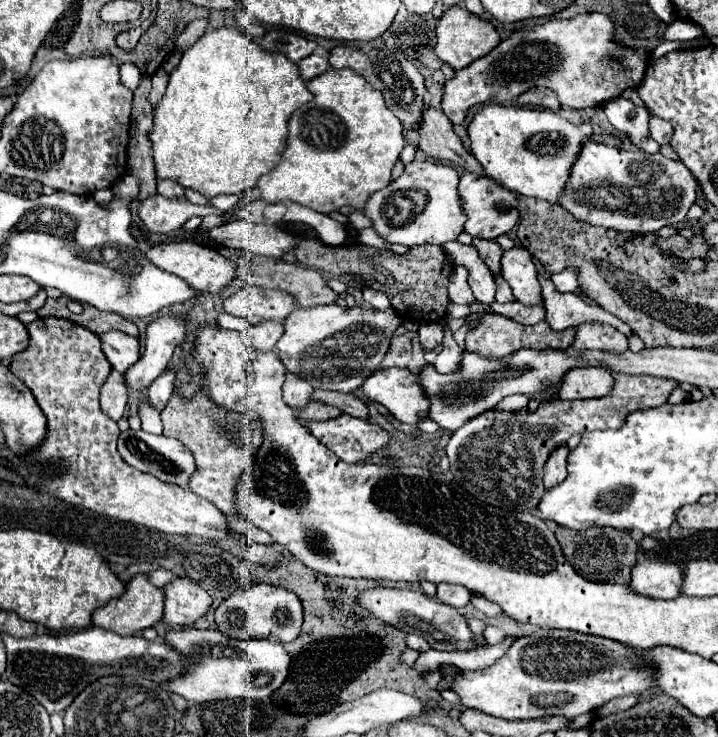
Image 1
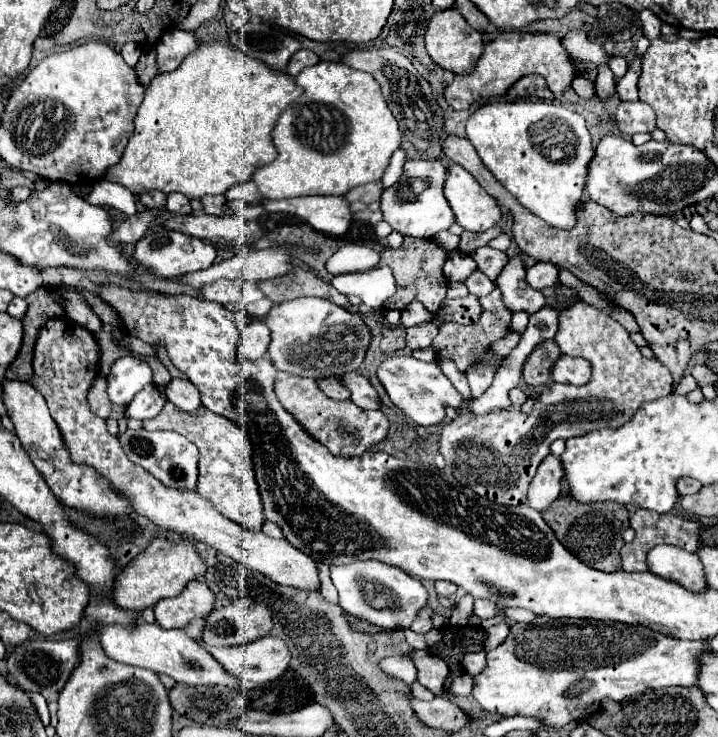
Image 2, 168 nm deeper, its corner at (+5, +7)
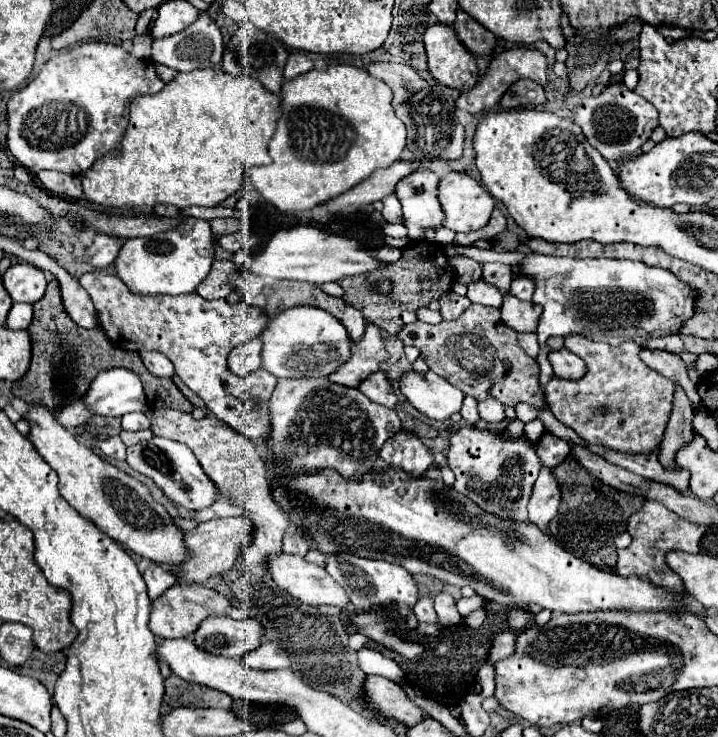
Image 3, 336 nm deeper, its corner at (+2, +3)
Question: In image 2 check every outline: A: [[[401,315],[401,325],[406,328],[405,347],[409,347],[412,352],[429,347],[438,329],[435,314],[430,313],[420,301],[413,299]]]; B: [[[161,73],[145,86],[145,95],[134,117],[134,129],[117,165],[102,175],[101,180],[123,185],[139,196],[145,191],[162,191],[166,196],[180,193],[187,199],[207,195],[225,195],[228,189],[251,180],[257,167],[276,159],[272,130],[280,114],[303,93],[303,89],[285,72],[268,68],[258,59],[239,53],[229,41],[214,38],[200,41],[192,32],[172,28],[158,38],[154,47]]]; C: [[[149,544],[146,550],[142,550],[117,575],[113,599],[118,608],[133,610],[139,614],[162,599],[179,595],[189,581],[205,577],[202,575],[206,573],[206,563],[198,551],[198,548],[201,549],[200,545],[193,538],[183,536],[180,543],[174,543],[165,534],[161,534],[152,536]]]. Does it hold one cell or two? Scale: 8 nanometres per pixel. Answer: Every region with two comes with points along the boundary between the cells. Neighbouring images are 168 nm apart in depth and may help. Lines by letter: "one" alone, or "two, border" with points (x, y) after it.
A: two, border (434, 320), (413, 324), (406, 328)
B: two, border (203, 42), (197, 49), (190, 52), (174, 70), (161, 72)
C: one

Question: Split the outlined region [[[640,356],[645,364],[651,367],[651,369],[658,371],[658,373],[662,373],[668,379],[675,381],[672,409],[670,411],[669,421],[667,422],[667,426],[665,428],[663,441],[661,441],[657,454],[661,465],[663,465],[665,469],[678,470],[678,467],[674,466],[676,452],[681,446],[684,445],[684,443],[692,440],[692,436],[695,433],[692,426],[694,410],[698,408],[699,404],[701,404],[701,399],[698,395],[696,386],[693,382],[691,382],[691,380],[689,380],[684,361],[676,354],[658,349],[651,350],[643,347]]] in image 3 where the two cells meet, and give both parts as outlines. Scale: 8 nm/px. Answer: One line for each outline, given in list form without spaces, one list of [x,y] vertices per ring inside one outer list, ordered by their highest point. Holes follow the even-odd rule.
[[[646,347],[641,350],[641,359],[651,369],[662,373],[668,379],[672,379],[683,386],[685,394],[689,397],[693,408],[698,408],[701,404],[700,396],[696,386],[687,374],[687,368],[682,359],[676,354],[666,352],[663,350],[647,349]]]
[[[676,381],[674,385],[675,392],[669,421],[665,428],[663,441],[657,450],[661,465],[669,470],[678,470],[678,467],[674,466],[676,452],[684,443],[692,440],[695,433],[692,426],[695,408],[685,394],[683,386]]]

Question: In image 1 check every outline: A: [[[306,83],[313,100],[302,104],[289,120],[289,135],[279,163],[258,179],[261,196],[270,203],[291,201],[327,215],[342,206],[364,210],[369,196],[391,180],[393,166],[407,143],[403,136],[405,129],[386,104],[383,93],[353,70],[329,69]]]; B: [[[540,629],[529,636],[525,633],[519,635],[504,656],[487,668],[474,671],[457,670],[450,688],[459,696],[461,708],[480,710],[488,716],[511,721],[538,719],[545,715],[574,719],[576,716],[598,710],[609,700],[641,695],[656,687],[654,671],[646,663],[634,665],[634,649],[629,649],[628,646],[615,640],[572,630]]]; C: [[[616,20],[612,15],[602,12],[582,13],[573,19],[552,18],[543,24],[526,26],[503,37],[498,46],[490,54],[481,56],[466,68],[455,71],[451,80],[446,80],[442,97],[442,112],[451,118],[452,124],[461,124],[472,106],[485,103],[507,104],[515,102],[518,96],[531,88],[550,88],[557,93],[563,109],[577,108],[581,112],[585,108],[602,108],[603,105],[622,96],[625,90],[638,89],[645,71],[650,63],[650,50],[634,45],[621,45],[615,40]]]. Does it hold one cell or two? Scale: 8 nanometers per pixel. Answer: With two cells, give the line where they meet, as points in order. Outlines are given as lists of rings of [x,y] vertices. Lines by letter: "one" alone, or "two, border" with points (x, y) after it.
A: one
B: one
C: one

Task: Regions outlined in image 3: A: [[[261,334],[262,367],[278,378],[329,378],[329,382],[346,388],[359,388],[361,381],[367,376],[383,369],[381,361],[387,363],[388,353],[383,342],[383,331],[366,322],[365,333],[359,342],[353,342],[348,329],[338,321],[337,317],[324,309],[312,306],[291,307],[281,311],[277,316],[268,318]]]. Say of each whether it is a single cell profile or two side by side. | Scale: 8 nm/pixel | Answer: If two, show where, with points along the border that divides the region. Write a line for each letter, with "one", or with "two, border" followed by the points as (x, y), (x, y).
A: two, border (354, 342), (352, 354), (348, 360), (327, 377)

